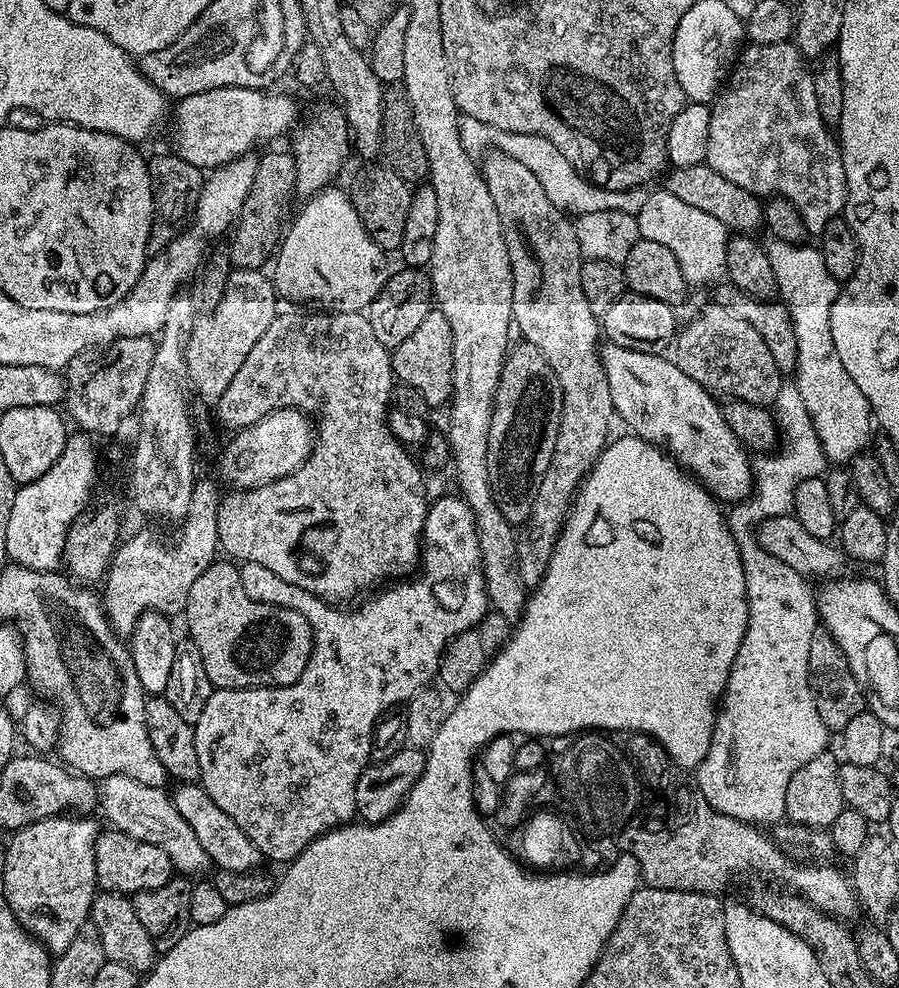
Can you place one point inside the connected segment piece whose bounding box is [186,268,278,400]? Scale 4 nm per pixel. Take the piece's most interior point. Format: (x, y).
(220, 341)

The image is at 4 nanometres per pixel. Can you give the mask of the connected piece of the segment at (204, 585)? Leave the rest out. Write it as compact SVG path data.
M213 562L205 572L198 574L198 579L194 582L194 586L190 586L190 594L183 611L183 615L185 617L188 616L187 635L194 642L194 646L198 646L198 654L202 654L202 666L206 666L206 678L210 678L213 689L277 688L278 686L290 686L298 680L302 674L302 670L306 670L306 662L312 653L312 631L310 630L310 624L306 622L306 618L302 618L302 614L298 614L298 610L290 610L289 608L274 606L266 602L254 602L254 598L250 598L250 594L246 594L246 589L242 587L239 567L232 562L224 562L228 564L220 563Z

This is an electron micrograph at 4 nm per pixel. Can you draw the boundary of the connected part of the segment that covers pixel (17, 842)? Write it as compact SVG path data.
M72 814L51 816L30 826L13 831L12 841L4 852L4 888L2 895L10 906L14 918L28 931L33 941L39 942L49 953L59 954L70 946L74 934L89 923L92 903L98 895L94 844L98 827L92 818L77 818Z

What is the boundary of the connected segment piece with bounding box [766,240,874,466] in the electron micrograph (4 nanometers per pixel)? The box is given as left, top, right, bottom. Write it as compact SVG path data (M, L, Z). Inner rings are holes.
M772 240L766 251L770 266L774 266L779 299L791 314L798 338L794 382L802 394L802 402L806 402L806 411L810 414L810 422L814 422L825 456L833 465L844 466L869 447L874 436L874 417L866 394L862 394L854 378L846 374L846 366L842 366L842 358L838 358L831 337L831 310L840 296L841 281L835 280L830 270L826 270L819 247L812 245L811 248L810 245L808 242L791 244Z

